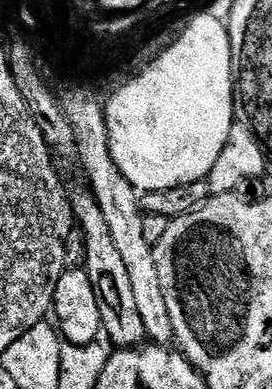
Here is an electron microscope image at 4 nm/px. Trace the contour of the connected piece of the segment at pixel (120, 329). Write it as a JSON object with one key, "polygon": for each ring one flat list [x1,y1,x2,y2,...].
{"polygon":[[90,192,70,194,70,206,74,209,75,223,80,227,81,241,86,247,84,269,92,280,94,291,98,293,102,329,105,337,110,337,109,345,114,348,138,348,147,341,144,320,140,320,140,312,136,312,136,299,132,292,132,280,128,280,128,268,124,268,124,259,112,240,112,232,104,220,104,212,100,212,100,204]]}

